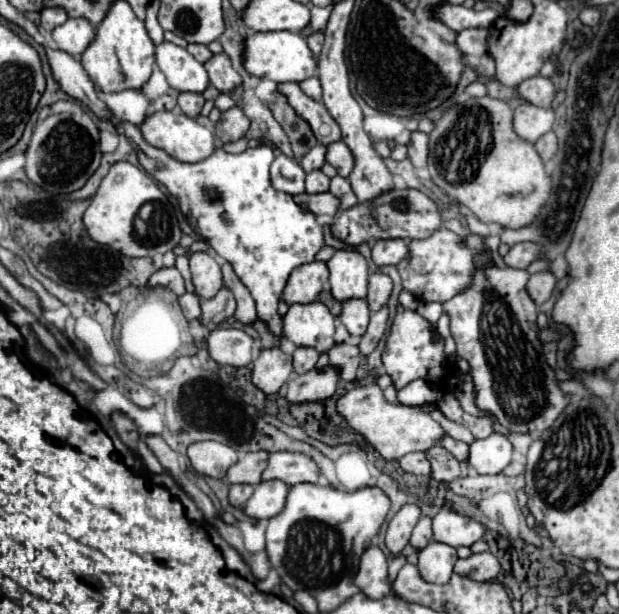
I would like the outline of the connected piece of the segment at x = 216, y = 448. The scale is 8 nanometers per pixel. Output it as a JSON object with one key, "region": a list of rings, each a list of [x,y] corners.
{"region":[[[198,441],[188,447],[188,459],[196,473],[224,479],[228,467],[238,461],[238,453],[216,441]]]}

